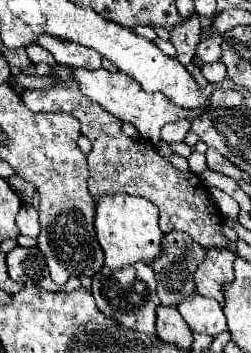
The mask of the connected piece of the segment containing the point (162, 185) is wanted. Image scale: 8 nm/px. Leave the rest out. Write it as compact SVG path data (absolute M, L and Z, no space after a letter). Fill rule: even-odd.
M56 65L52 75L58 75L62 79L56 87L46 89L30 89L22 93L22 101L32 111L52 111L52 113L70 113L80 121L82 135L86 135L92 143L92 151L88 153L88 189L92 197L100 197L106 193L130 193L140 195L148 201L152 201L160 211L160 229L164 233L170 231L182 231L188 233L196 243L202 247L228 247L232 251L234 243L222 237L220 225L222 217L218 209L212 205L204 183L198 175L192 171L180 171L172 167L170 161L166 161L162 155L158 155L156 147L144 139L128 137L122 131L122 121L108 113L100 103L88 99L82 95L78 83L70 79L68 67ZM118 135L122 135L118 143Z

